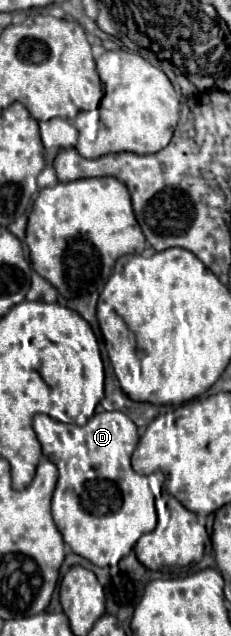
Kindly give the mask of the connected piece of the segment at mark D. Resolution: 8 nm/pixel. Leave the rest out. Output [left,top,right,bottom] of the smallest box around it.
[34,412,163,566]

